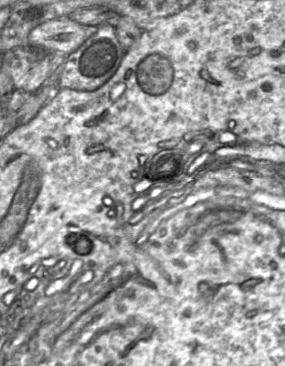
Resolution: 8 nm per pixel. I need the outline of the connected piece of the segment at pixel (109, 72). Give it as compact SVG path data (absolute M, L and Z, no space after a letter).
M113 21L104 23L97 27L96 32L91 35L76 51L69 54L61 71L58 89L68 88L80 91L94 91L106 83L117 71L125 50L119 43Z

